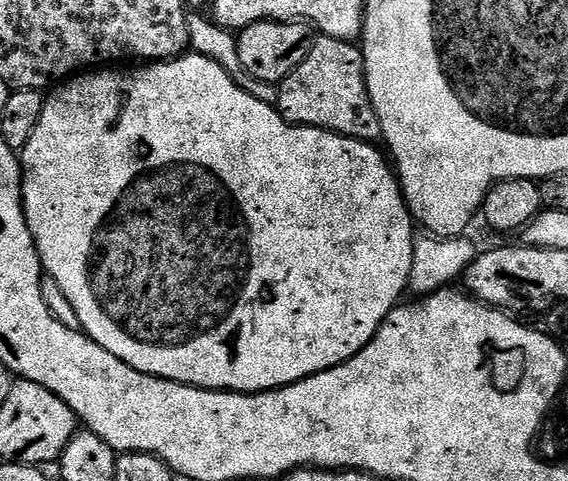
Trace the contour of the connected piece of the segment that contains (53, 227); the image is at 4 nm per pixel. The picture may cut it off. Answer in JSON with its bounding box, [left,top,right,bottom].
[21,52,417,393]

